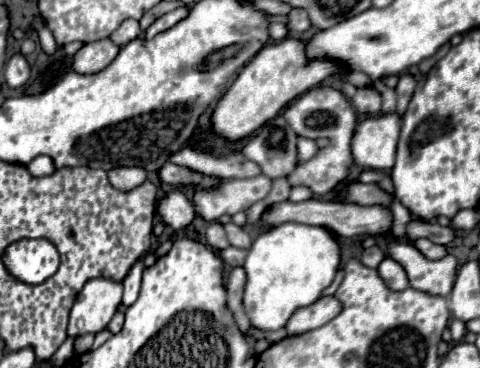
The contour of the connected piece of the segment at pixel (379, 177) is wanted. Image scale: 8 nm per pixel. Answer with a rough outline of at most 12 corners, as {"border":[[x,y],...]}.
{"border":[[364,170],[362,182],[378,184],[380,188],[392,190],[390,174],[380,170]]}

